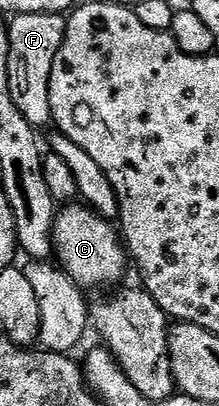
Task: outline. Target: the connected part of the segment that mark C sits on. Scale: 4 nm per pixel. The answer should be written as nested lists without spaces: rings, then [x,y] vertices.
[[[76,202],[61,207],[52,227],[52,247],[55,259],[60,259],[59,267],[85,289],[96,288],[99,284],[121,283],[119,280],[124,276],[126,261],[125,245],[117,229],[104,217],[97,216],[91,208]]]

